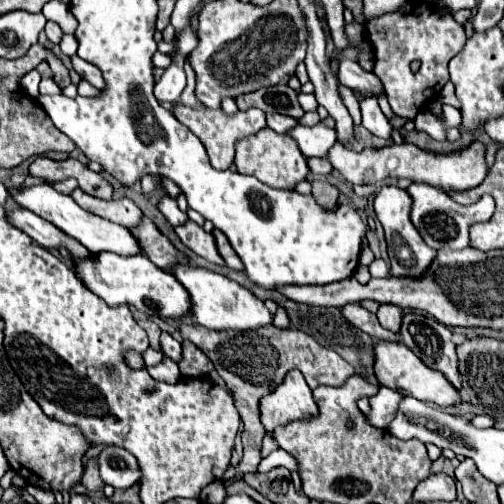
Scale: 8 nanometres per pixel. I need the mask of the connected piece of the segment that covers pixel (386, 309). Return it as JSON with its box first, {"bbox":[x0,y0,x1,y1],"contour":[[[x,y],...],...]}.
{"bbox":[377,304,405,334],"contour":[[[383,304],[383,306],[379,306],[377,318],[379,318],[379,322],[381,322],[383,328],[387,328],[387,330],[399,334],[403,314],[405,314],[405,312],[403,312],[401,308],[397,308],[397,306],[393,306],[393,304]]]}

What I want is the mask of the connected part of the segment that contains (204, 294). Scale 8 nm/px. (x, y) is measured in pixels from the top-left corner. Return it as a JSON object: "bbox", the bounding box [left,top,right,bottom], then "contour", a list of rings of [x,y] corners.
{"bbox":[169,264,273,330],"contour":[[[175,264],[169,270],[189,292],[191,298],[191,316],[195,318],[197,324],[211,328],[211,330],[225,330],[225,328],[235,328],[235,330],[249,330],[249,328],[259,328],[267,326],[273,322],[273,316],[265,308],[265,304],[253,296],[247,288],[239,286],[237,282],[215,274],[207,268],[191,266],[191,264]]]}

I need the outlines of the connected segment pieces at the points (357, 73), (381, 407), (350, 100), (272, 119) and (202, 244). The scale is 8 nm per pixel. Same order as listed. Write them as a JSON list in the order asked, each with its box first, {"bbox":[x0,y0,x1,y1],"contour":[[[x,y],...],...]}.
[{"bbox":[331,48,383,94],"contour":[[[335,48],[331,54],[331,60],[339,58],[339,68],[337,68],[337,78],[339,84],[347,86],[347,88],[359,88],[359,90],[367,90],[371,94],[379,94],[383,92],[383,84],[379,82],[379,78],[375,74],[369,74],[365,70],[361,70],[361,66],[355,60],[347,60],[341,58],[341,52]]]},{"bbox":[367,388,403,428],"contour":[[[381,388],[375,396],[369,398],[369,414],[367,416],[367,422],[371,422],[375,428],[387,428],[389,422],[395,418],[395,412],[397,412],[397,404],[403,396],[391,388]]]},{"bbox":[343,90,361,126],"contour":[[[347,90],[347,96],[343,94],[343,102],[345,102],[347,110],[349,110],[351,116],[353,116],[353,124],[359,126],[359,124],[361,124],[361,110],[359,110],[359,102],[357,102],[357,98],[353,96],[351,90]]]},{"bbox":[267,114,297,134],"contour":[[[267,114],[267,126],[271,130],[275,130],[277,134],[287,134],[293,126],[297,124],[297,120],[283,116],[283,114]]]},{"bbox":[175,220,225,266],"contour":[[[189,220],[187,224],[183,224],[183,226],[177,226],[175,232],[177,232],[177,236],[181,238],[181,242],[183,242],[189,250],[193,250],[195,254],[203,256],[205,260],[209,260],[209,262],[213,262],[213,264],[225,266],[221,254],[217,252],[213,234],[207,234],[201,226],[197,226],[197,224],[191,222],[191,220]]]}]

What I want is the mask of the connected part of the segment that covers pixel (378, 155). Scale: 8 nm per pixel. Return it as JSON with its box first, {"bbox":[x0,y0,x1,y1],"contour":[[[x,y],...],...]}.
{"bbox":[327,140,487,190],"contour":[[[473,140],[467,148],[459,152],[427,152],[417,148],[415,144],[393,144],[383,148],[365,148],[363,152],[353,152],[347,146],[335,142],[331,152],[327,152],[327,160],[331,166],[343,174],[343,178],[349,184],[373,184],[383,178],[409,178],[413,182],[427,182],[437,188],[449,188],[449,190],[469,190],[483,182],[487,176],[487,164],[485,164],[485,146],[481,140]]]}

